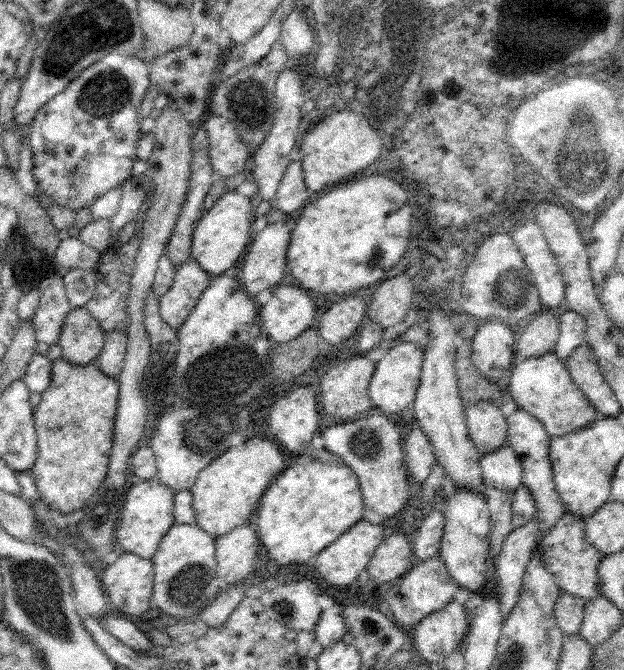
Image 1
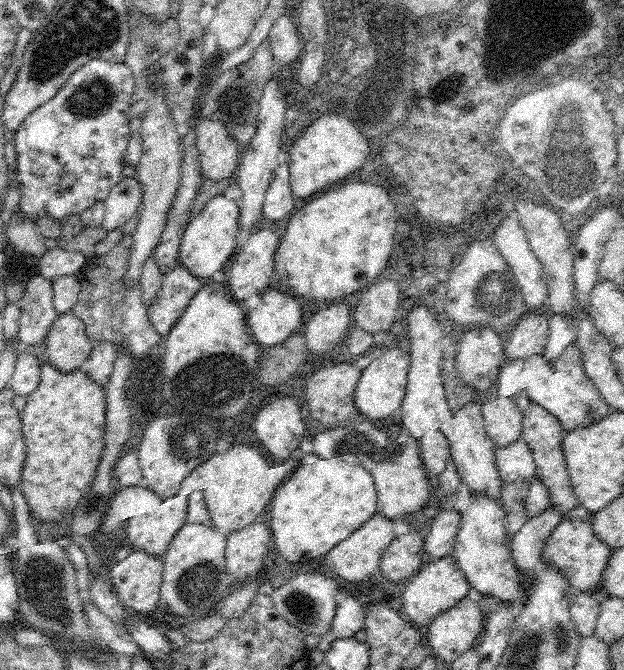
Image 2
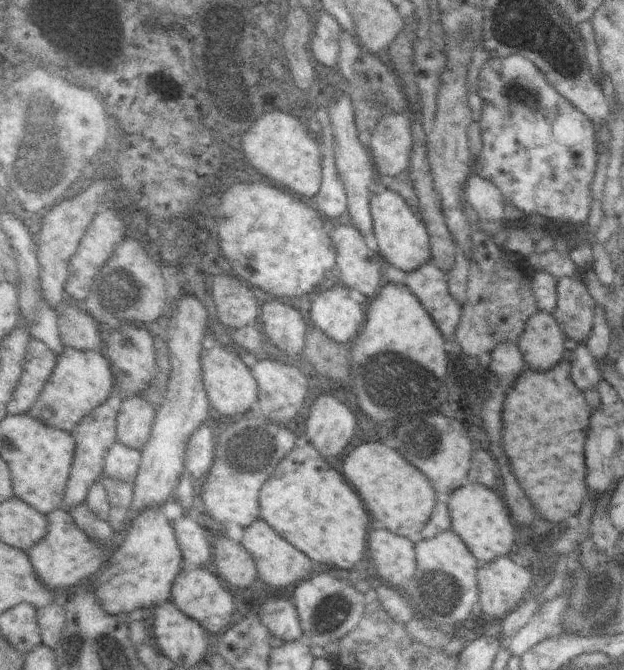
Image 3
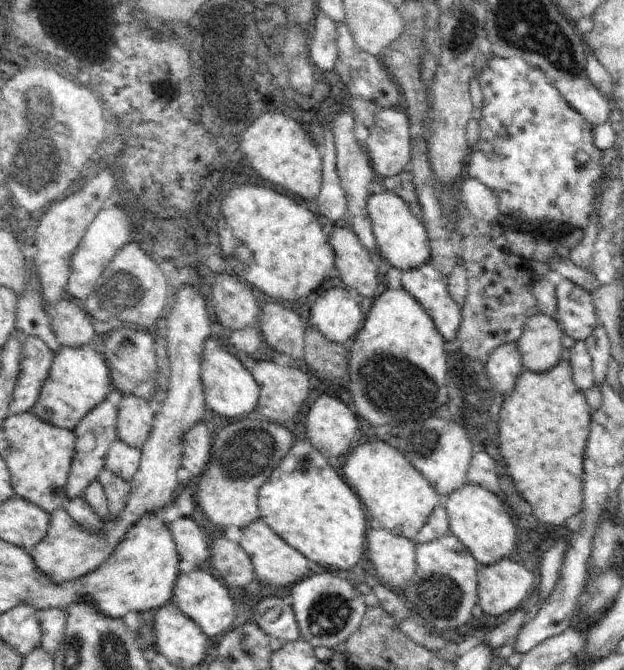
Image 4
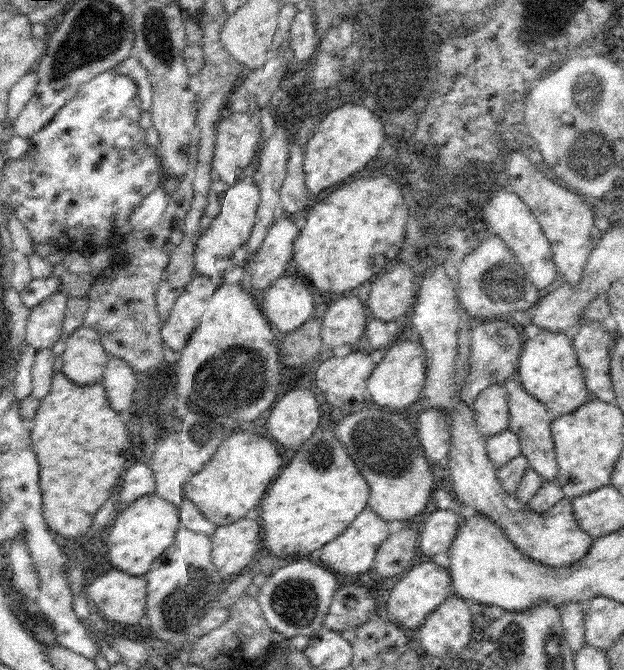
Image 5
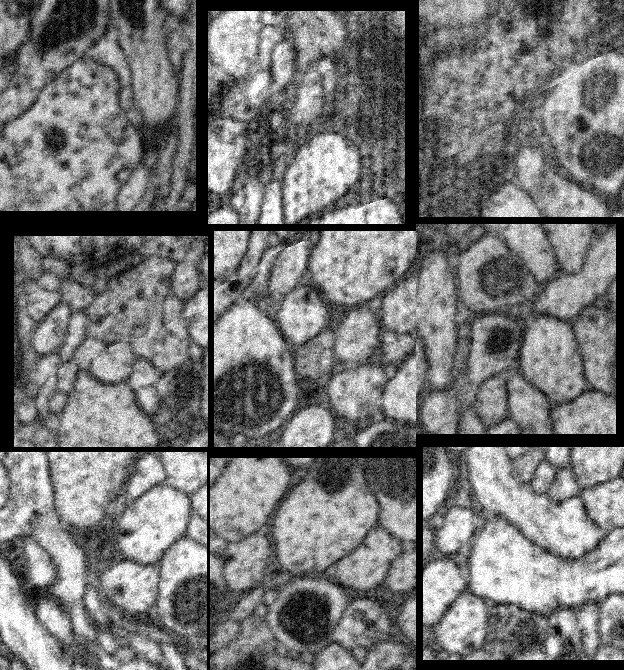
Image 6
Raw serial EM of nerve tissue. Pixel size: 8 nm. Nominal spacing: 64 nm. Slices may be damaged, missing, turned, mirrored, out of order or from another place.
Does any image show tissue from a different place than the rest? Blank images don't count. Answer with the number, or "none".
none

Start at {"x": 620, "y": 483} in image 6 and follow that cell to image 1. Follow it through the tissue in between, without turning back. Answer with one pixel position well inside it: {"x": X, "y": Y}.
{"x": 610, "y": 530}

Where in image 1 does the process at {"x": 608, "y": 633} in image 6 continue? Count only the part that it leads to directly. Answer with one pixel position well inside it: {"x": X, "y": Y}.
{"x": 602, "y": 619}

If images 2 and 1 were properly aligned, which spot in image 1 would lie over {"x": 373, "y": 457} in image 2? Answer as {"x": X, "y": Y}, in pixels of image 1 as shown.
{"x": 360, "y": 461}

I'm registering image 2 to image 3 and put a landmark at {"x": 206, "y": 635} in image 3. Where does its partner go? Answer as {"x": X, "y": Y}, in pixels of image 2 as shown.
{"x": 430, "y": 631}

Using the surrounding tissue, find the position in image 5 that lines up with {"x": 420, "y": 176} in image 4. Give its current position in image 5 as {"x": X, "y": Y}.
{"x": 202, "y": 186}

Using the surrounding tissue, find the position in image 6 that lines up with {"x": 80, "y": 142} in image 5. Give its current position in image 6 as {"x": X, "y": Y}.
{"x": 58, "y": 125}

